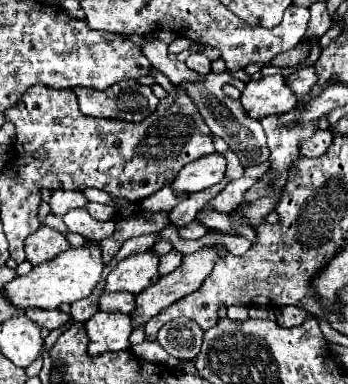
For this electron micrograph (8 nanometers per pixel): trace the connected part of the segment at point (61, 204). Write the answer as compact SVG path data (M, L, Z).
M52 191L52 199L50 199L50 207L54 209L56 217L64 217L70 209L74 207L86 207L88 199L80 193L80 191Z

